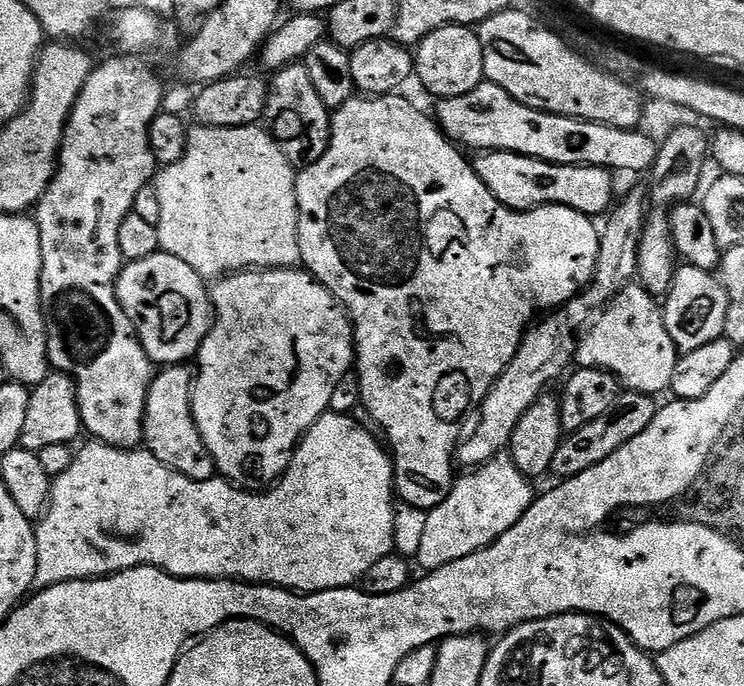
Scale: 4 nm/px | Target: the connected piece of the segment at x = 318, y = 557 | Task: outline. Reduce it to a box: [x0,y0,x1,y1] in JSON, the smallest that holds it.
[35,403,398,594]

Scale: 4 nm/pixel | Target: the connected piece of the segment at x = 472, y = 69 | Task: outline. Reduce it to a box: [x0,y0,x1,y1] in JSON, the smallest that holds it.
[414,24,484,100]

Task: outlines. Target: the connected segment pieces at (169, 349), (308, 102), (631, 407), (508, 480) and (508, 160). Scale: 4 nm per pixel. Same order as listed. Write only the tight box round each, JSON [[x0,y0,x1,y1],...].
[[116,251,214,365],[263,62,332,170],[551,391,658,478],[416,452,536,571],[474,152,614,218]]

